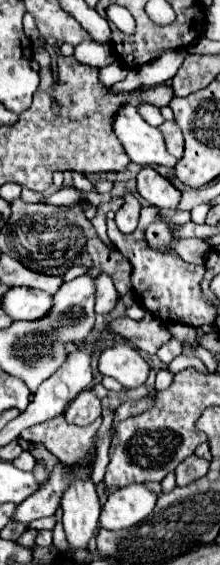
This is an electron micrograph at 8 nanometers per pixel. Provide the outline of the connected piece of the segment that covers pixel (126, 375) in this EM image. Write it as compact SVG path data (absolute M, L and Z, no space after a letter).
M113 344L99 356L99 372L103 376L115 378L125 388L137 388L145 384L149 366L129 344Z

